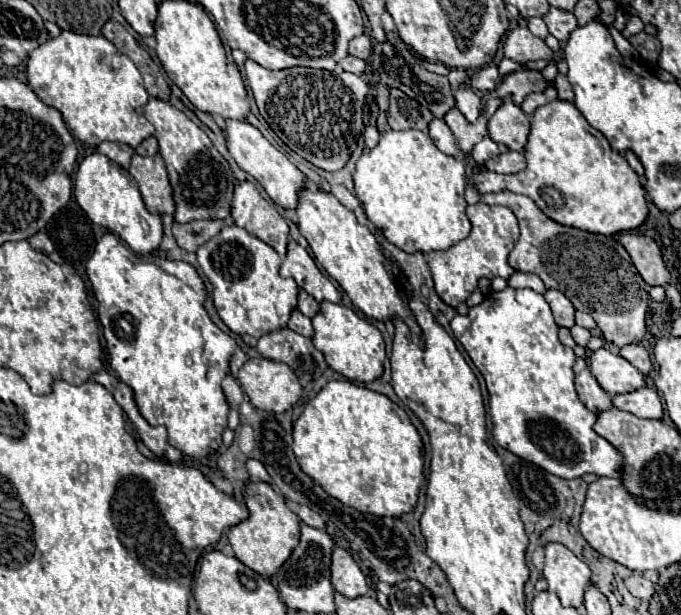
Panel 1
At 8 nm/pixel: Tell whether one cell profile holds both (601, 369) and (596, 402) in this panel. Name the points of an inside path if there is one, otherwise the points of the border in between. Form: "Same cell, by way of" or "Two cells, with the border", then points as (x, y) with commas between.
Two cells, with the border (587, 359), (591, 374), (595, 376), (599, 386), (612, 397)

